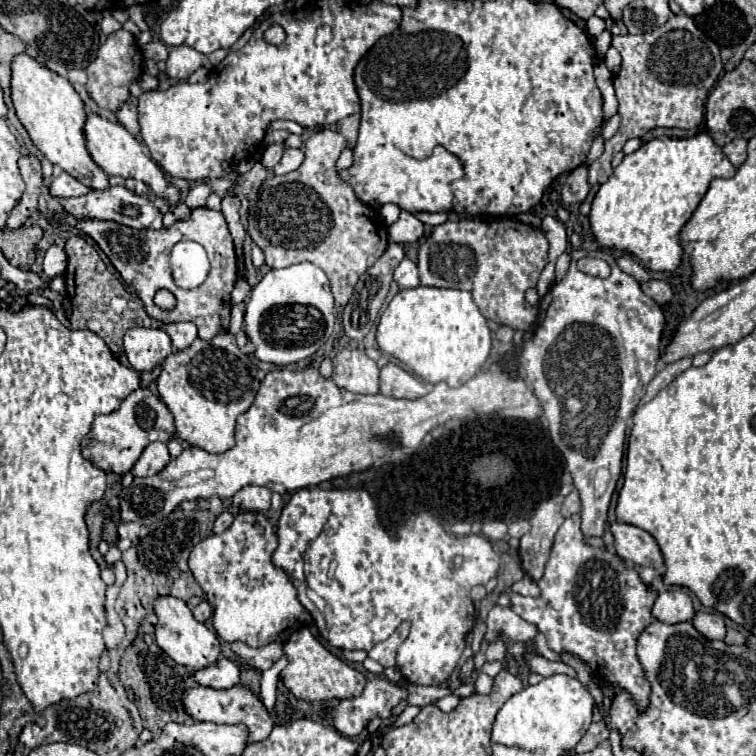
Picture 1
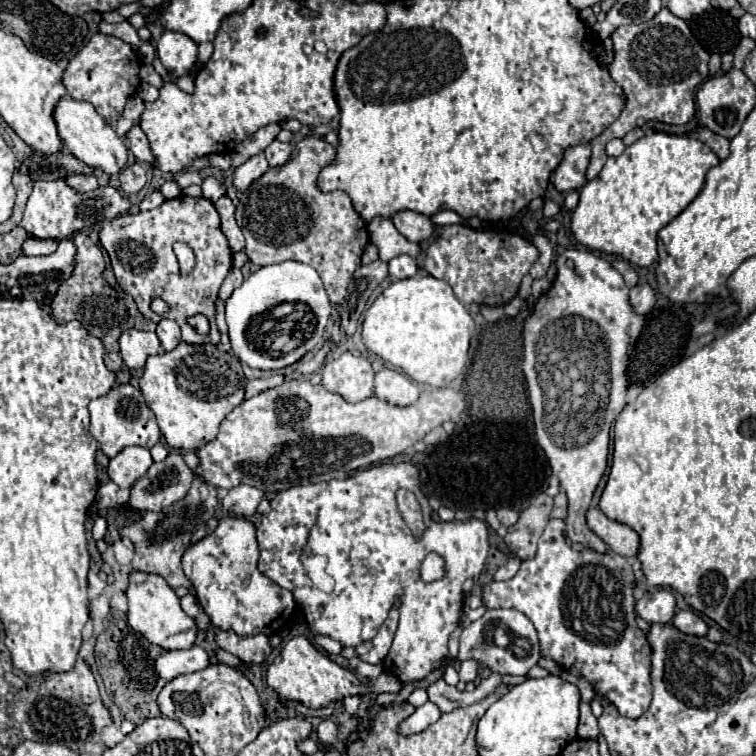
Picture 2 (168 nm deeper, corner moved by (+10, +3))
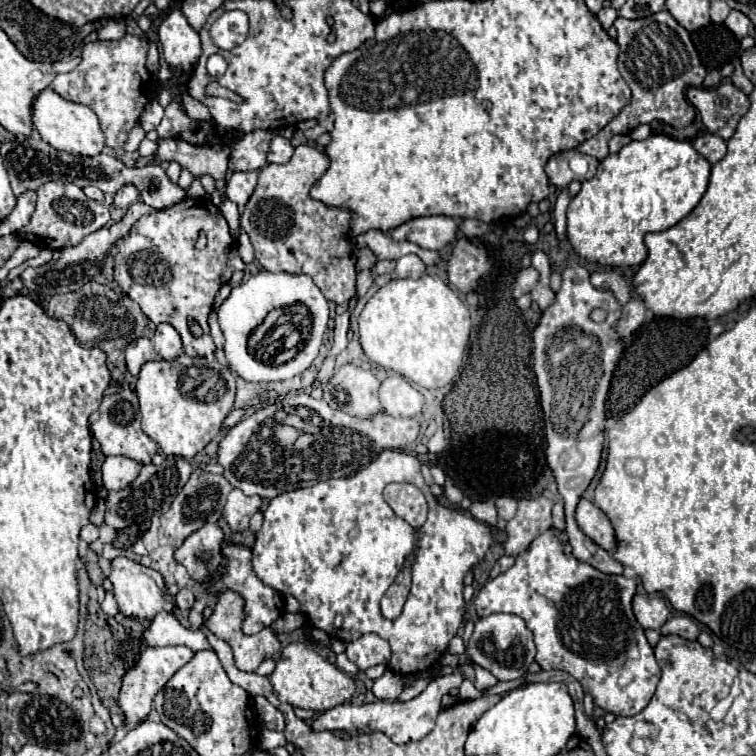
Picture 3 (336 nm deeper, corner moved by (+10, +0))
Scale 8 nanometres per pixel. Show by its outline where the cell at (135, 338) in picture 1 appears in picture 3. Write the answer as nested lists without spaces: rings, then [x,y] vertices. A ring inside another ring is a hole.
[[[140,337],[136,341],[132,341],[126,349],[126,365],[128,365],[128,371],[136,377],[140,373],[140,367],[146,363],[146,361],[152,361],[156,359],[158,353],[154,349],[154,343],[146,337]]]

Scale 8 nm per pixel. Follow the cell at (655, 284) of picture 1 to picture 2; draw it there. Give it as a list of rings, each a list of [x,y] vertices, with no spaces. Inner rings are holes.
[[[638,284],[638,286],[630,288],[628,296],[630,296],[630,306],[636,314],[648,314],[656,304],[654,290],[648,284]]]

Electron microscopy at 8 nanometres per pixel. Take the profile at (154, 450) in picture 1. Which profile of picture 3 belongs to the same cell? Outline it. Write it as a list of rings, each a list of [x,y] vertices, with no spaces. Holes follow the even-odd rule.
[[[116,455],[116,457],[106,457],[104,465],[102,465],[102,479],[104,479],[104,487],[108,491],[120,491],[126,489],[134,477],[138,477],[142,469],[142,463]]]

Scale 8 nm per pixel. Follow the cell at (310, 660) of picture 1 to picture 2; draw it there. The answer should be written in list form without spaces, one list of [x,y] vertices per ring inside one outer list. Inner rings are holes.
[[[294,636],[282,646],[280,658],[274,658],[274,662],[268,666],[266,680],[268,680],[268,686],[280,698],[300,702],[308,708],[328,706],[346,696],[360,694],[360,690],[362,690],[360,680],[356,678],[356,674],[352,670],[338,666],[334,660],[330,660],[322,652],[318,652],[304,636]]]

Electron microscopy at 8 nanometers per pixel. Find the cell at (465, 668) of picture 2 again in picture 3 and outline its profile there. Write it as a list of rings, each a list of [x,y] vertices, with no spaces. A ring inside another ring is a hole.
[[[452,673],[452,675],[444,675],[434,679],[424,693],[420,693],[416,699],[412,701],[404,701],[404,703],[384,703],[384,701],[376,701],[376,703],[368,703],[368,705],[338,705],[334,709],[328,709],[326,713],[318,715],[312,723],[312,731],[354,731],[354,729],[378,729],[382,733],[386,733],[394,743],[410,743],[410,741],[420,741],[422,737],[426,737],[436,723],[436,717],[440,713],[440,699],[442,695],[446,695],[450,689],[458,687],[462,683],[462,673]]]

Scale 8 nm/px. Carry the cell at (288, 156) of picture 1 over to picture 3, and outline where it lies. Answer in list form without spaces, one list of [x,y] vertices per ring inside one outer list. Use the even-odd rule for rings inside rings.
[[[276,135],[270,143],[268,163],[286,163],[286,161],[290,161],[292,153],[294,153],[294,147],[290,145],[290,141],[284,139],[282,135]]]

